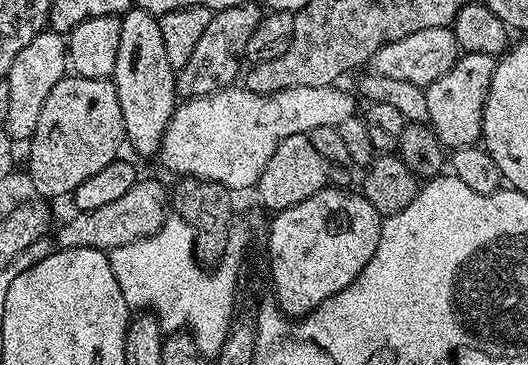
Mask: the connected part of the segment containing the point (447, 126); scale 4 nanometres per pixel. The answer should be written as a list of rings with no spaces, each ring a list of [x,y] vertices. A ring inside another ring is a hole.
[[[463,53],[441,79],[426,86],[431,130],[448,150],[474,145],[483,135],[483,112],[489,83],[493,79],[496,58],[480,53]]]

